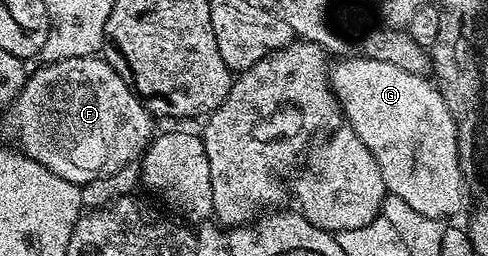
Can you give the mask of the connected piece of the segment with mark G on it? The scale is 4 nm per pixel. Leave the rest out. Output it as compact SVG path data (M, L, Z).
M357 55L331 66L330 86L338 99L343 118L364 143L380 167L387 192L408 203L422 215L447 219L469 204L470 197L459 167L455 120L437 86L423 74L404 71L392 63Z

